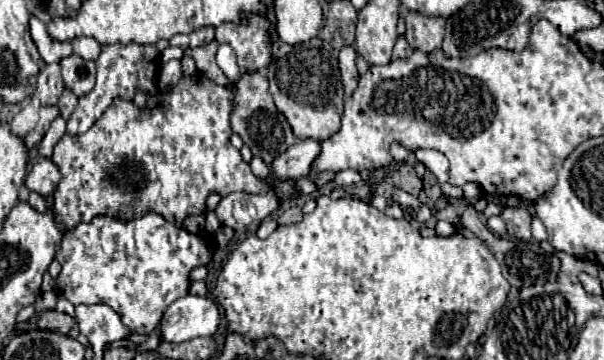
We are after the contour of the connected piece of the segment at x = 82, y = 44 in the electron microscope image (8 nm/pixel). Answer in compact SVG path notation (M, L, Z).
M79 36L79 38L73 38L73 52L85 60L95 60L99 54L101 54L101 44L95 40L95 38L89 38L89 36Z

